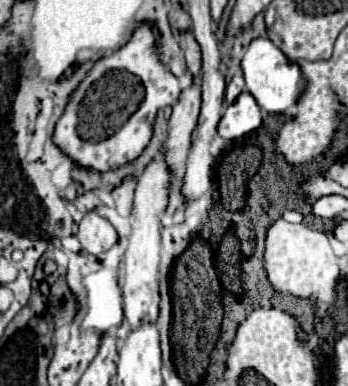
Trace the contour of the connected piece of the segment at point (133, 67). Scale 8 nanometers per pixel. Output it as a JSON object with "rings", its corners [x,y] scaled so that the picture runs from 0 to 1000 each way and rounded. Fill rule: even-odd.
{"rings":[[[408,60],[402,70],[385,75],[368,111],[356,111],[339,132],[287,148],[270,163],[270,174],[253,184],[230,225],[207,236],[195,272],[172,313],[161,319],[155,370],[195,402],[195,412],[230,427],[230,438],[264,438],[276,448],[305,448],[305,443],[356,433],[379,422],[385,412],[397,412],[431,370],[454,282],[500,272],[500,262],[511,256],[511,241],[500,236],[523,236],[517,210],[466,163],[466,148],[454,148],[454,111],[460,111],[460,80],[448,75],[448,65]]]}

